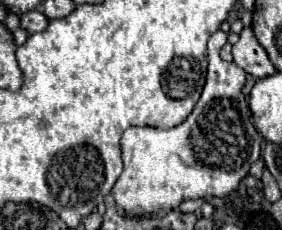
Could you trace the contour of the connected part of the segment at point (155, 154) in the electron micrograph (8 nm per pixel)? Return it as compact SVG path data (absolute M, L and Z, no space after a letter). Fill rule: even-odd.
M222 30L208 40L206 84L192 114L180 126L170 130L132 126L122 134L124 172L112 188L118 210L128 214L140 206L146 212L156 214L160 210L176 210L184 200L204 196L226 198L260 158L264 138L254 128L246 96L242 94L246 72L220 58L220 48L226 40L228 34Z

